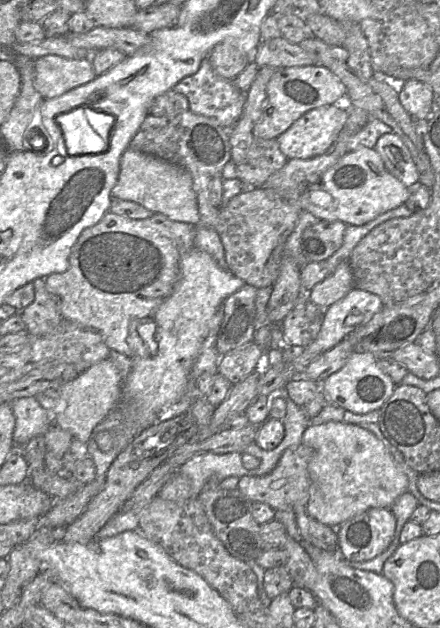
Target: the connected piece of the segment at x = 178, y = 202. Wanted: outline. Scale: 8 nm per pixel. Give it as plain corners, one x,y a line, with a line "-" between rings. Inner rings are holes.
127,148
121,156
118,181
111,191
111,199
116,197
126,201
138,203
153,213
160,213
173,221
184,222
197,226
200,215
196,195
193,191
191,174
182,166
170,163
153,155

